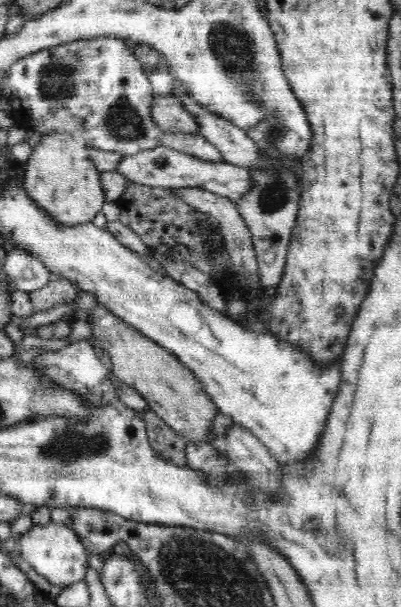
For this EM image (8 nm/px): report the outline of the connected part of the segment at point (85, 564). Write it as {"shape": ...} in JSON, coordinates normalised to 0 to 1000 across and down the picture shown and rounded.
{"shape":[[[125,858],[112,865],[85,865],[45,893],[42,909],[75,934],[130,964],[167,967],[204,959],[222,939],[224,911],[204,898],[204,890],[185,873],[160,863]]]}

